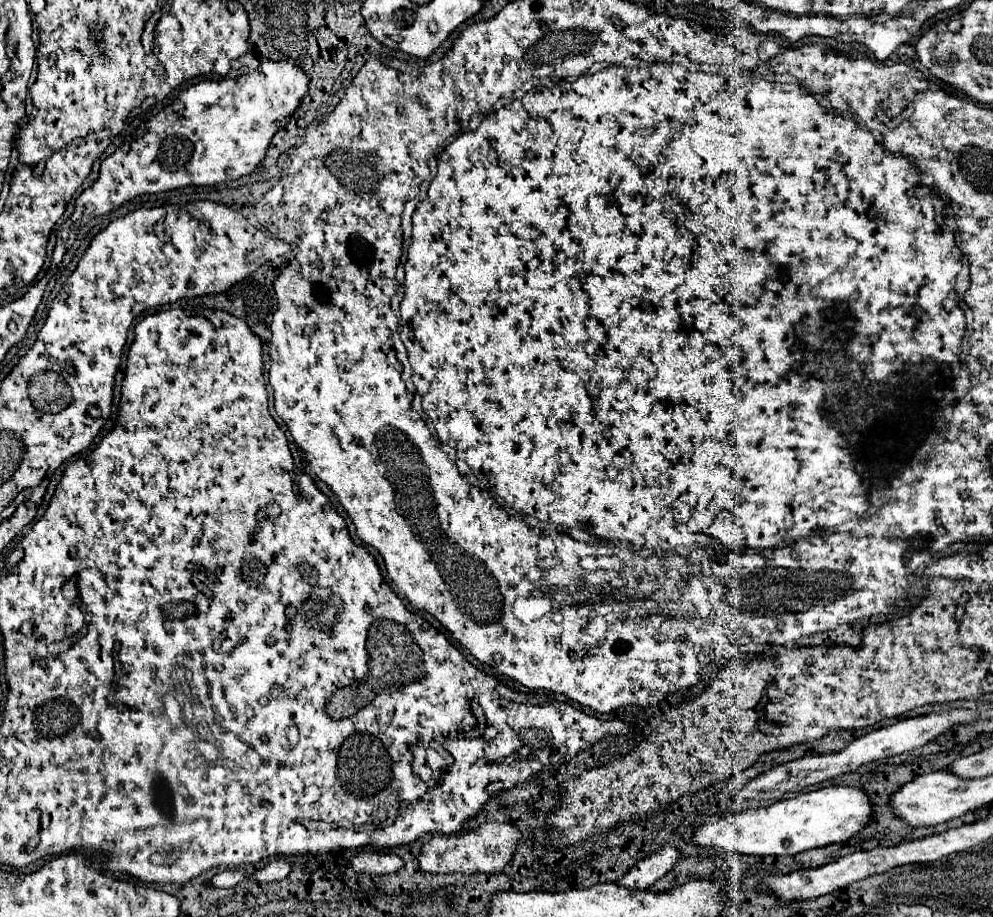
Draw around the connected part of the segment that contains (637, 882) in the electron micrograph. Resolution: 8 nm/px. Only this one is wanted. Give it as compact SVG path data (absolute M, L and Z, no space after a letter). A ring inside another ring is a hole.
M662 845L662 849L658 849L656 853L648 855L646 859L638 861L630 873L626 873L618 883L622 887L628 887L628 889L648 889L654 881L658 881L660 877L664 877L672 867L674 863L678 861L680 857L680 851L672 845Z

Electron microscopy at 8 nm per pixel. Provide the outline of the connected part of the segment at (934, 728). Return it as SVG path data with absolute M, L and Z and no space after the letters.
M952 709L948 713L942 715L924 715L924 717L914 717L914 719L900 719L898 723L890 725L890 727L882 727L882 729L874 729L866 735L862 735L860 739L852 741L850 745L846 745L842 751L838 753L830 753L830 755L806 755L788 763L782 763L758 777L754 777L752 781L748 781L740 791L734 793L736 799L744 799L744 801L762 801L762 799L780 799L786 793L796 793L802 791L804 787L810 785L818 785L830 779L836 779L840 775L852 773L856 771L860 765L870 763L870 761L878 761L884 757L892 757L892 755L900 755L904 751L912 751L918 747L924 747L926 743L930 743L932 739L936 739L940 733L956 727L956 725L966 725L970 721L974 721L976 717L972 715L972 711L968 709Z

